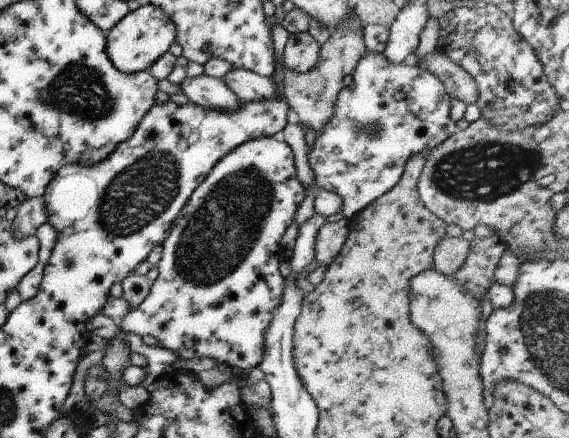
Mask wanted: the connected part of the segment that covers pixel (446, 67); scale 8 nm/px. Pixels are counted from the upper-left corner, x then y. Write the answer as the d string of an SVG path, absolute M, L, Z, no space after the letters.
M430 53L420 59L419 66L431 72L441 83L448 96L463 103L473 104L477 99L474 79L444 53Z

